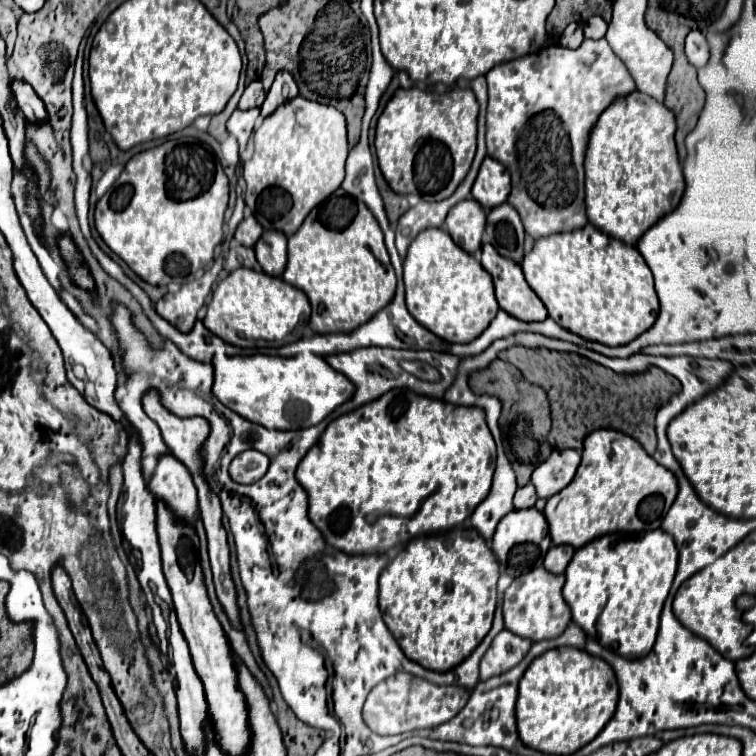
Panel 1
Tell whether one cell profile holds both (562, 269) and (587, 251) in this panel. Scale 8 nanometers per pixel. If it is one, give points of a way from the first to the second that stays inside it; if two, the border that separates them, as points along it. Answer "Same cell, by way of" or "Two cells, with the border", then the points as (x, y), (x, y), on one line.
Same cell, by way of (563, 267), (581, 271)

